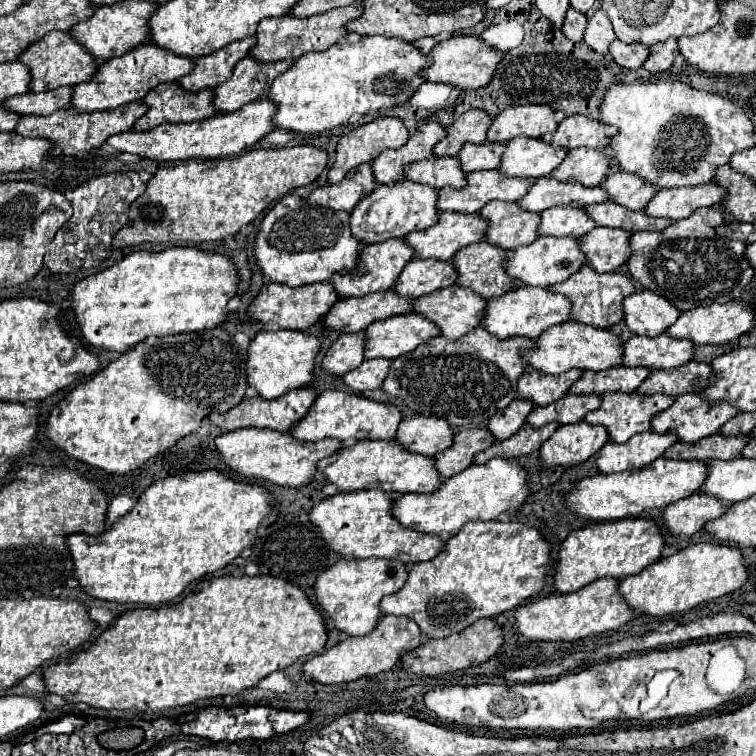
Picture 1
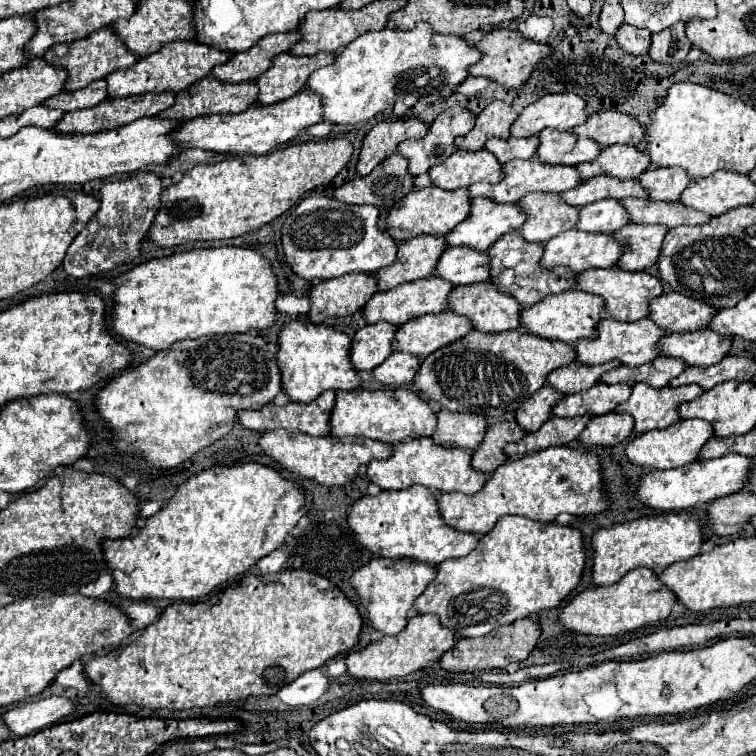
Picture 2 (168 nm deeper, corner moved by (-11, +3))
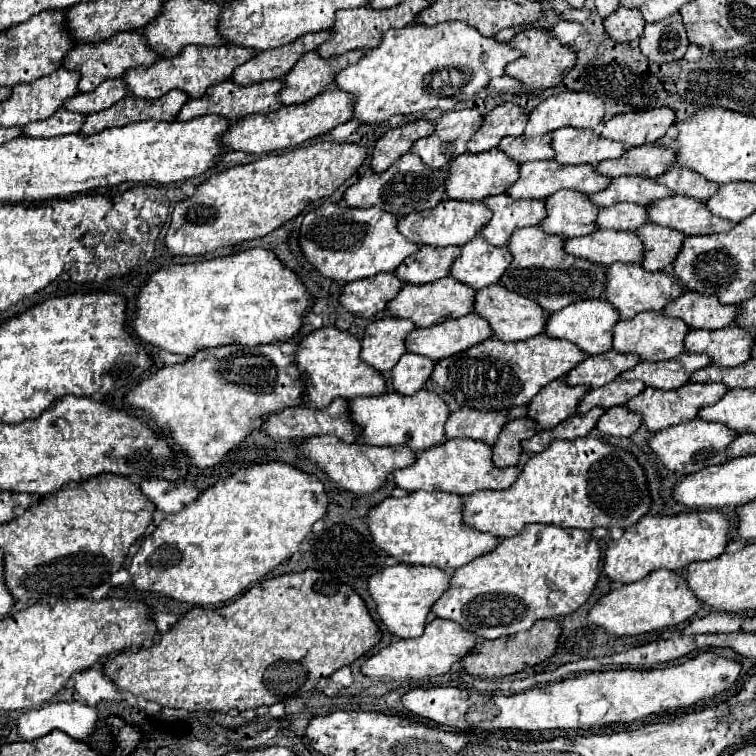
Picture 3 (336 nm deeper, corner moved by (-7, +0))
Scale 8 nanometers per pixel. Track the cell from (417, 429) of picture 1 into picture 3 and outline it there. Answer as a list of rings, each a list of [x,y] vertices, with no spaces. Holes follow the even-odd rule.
[[[463,407],[449,415],[445,423],[445,433],[447,439],[469,437],[481,439],[487,445],[495,445],[507,421],[509,417],[505,411],[477,411],[471,407]]]

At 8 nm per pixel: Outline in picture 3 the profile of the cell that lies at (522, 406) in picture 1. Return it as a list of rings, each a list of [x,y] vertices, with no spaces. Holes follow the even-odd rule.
[[[563,379],[551,381],[529,403],[529,417],[537,421],[539,429],[553,429],[573,413],[577,413],[579,399],[587,395],[583,385],[567,385]]]

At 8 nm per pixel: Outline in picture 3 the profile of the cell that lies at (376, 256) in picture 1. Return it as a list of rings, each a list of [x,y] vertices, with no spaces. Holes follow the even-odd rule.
[[[423,245],[415,257],[407,257],[395,271],[405,283],[435,283],[449,275],[453,261],[459,257],[461,247],[431,247]]]

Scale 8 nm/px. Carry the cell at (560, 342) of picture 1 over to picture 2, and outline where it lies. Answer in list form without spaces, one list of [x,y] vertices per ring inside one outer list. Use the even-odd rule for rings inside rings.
[[[603,318],[603,322],[595,326],[595,338],[581,338],[573,344],[573,348],[577,354],[577,362],[585,366],[595,366],[611,360],[617,360],[625,366],[643,366],[659,356],[659,350],[655,346],[661,336],[665,336],[665,330],[659,330],[659,326],[655,326],[649,318],[625,324],[613,318]]]

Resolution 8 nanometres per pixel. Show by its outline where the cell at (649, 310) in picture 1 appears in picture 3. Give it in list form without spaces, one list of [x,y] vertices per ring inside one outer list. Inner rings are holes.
[[[687,291],[673,299],[663,313],[683,319],[691,329],[723,329],[739,313],[739,305],[723,305],[715,295]]]

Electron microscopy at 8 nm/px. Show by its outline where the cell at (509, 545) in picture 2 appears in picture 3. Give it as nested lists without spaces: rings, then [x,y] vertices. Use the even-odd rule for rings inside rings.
[[[527,525],[521,535],[503,539],[493,553],[455,569],[451,587],[433,605],[433,613],[485,639],[529,631],[539,619],[563,617],[585,605],[599,581],[599,561],[599,541],[589,531],[563,525]]]

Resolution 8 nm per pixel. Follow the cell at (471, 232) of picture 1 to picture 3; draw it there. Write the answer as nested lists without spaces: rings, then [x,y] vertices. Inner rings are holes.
[[[507,193],[487,197],[485,205],[493,211],[493,219],[483,227],[481,235],[491,245],[507,245],[513,231],[539,225],[547,217],[543,203],[543,199],[513,199]]]

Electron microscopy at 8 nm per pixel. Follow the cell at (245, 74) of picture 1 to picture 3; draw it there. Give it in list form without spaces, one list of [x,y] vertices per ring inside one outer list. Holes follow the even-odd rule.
[[[317,51],[307,53],[291,73],[285,77],[285,89],[279,93],[279,101],[283,105],[295,105],[311,101],[311,97],[321,95],[327,91],[327,87],[335,81],[335,73],[345,69],[347,65],[359,61],[365,53],[351,51],[337,57],[321,57]]]

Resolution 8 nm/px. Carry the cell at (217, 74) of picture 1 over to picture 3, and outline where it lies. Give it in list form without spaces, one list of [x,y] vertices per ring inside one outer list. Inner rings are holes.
[[[331,31],[323,33],[309,33],[291,45],[283,45],[279,49],[267,49],[267,53],[257,53],[251,61],[235,69],[233,81],[239,85],[253,85],[269,79],[283,79],[293,65],[301,59],[301,55],[319,49],[331,37]]]

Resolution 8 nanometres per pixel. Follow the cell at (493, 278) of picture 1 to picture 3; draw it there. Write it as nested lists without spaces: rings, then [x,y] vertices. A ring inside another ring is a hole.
[[[541,225],[525,227],[513,233],[509,241],[513,263],[503,273],[501,283],[533,301],[537,301],[547,313],[555,313],[575,301],[583,299],[599,299],[605,291],[605,267],[599,263],[591,263],[581,257],[573,257],[565,253],[565,237],[549,235],[541,229]]]

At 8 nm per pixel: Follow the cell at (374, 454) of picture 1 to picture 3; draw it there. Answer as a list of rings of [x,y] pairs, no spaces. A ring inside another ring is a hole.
[[[449,439],[443,445],[431,447],[417,455],[415,463],[407,469],[399,469],[393,473],[397,487],[405,491],[447,491],[447,493],[457,493],[457,495],[471,495],[481,489],[509,489],[513,481],[519,477],[521,467],[495,467],[491,459],[491,447],[483,441],[475,439]],[[513,475],[513,479],[511,479]]]

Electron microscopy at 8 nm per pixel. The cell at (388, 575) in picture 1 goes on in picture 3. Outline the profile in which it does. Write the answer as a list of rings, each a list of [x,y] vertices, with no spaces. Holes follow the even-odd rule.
[[[401,563],[395,567],[385,567],[381,573],[373,575],[369,579],[369,593],[377,603],[377,613],[387,629],[399,639],[409,639],[423,635],[427,615],[431,613],[435,601],[449,589],[449,581],[451,575],[443,569]]]

